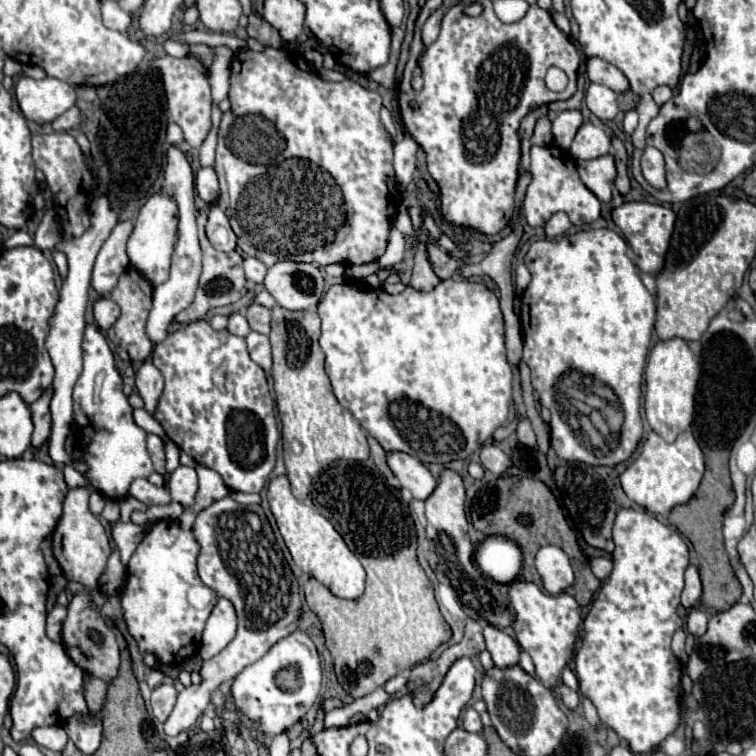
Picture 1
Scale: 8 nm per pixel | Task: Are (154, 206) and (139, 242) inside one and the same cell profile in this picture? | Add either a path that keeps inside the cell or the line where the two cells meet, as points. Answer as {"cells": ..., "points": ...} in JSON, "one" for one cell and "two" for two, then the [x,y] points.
{"cells":"one","points":[[159,220]]}

